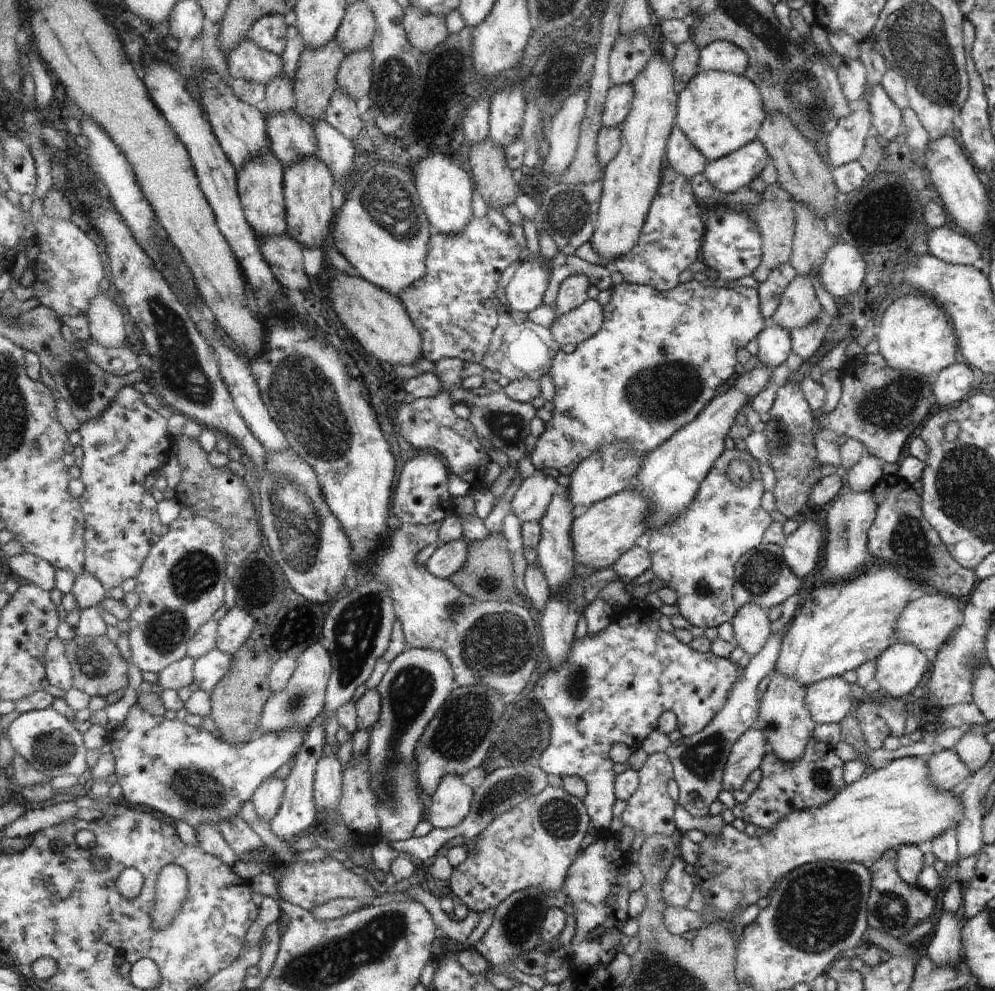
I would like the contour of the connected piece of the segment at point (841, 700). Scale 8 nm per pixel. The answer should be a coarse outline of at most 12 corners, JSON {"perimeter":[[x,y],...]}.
{"perimeter":[[831,676],[805,687],[815,725],[838,724],[852,709],[851,684]]}

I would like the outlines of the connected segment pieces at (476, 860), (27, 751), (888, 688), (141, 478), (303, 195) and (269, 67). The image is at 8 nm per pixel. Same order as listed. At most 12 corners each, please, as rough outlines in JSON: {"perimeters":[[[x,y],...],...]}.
{"perimeters":[[[549,785],[495,818],[449,889],[469,910],[559,892],[592,817]],[[49,707],[10,724],[14,750],[48,781],[82,780],[83,733]],[[907,642],[875,660],[885,696],[903,698],[919,684],[929,654]],[[115,399],[80,423],[85,572],[137,579],[170,531],[143,483],[167,418]],[[321,158],[284,172],[288,235],[321,248],[336,177]],[[251,36],[226,57],[234,79],[267,86],[283,72],[279,55]]]}

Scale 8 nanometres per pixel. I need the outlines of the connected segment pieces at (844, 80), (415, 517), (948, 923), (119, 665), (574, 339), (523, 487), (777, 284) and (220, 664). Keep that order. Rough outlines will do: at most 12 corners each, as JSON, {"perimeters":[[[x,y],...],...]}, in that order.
{"perimeters":[[[859,58],[836,68],[841,94],[854,103],[864,94],[865,68]],[[436,453],[405,464],[392,498],[404,524],[451,512],[450,470]],[[941,912],[925,954],[957,968],[962,960],[959,915]],[[75,636],[73,687],[109,696],[129,684],[129,664],[107,636]],[[589,299],[549,329],[559,347],[603,328],[603,305]],[[541,469],[522,481],[512,513],[540,522],[562,491]],[[789,263],[776,266],[756,289],[761,316],[769,321],[793,278]],[[219,648],[196,659],[195,683],[212,692],[233,658]]]}

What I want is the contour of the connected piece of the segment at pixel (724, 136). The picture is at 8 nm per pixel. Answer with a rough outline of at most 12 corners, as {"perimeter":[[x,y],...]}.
{"perimeter":[[698,71],[676,122],[714,161],[755,140],[765,115],[747,77]]}

